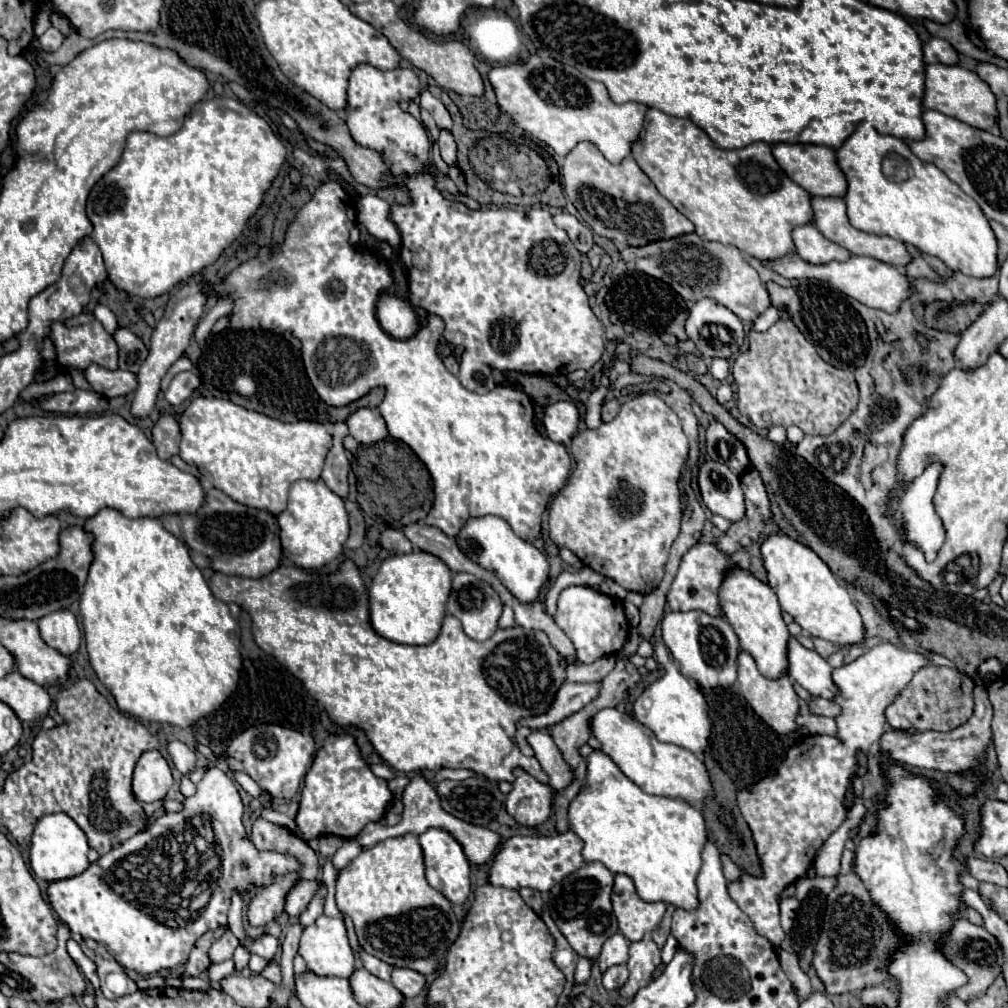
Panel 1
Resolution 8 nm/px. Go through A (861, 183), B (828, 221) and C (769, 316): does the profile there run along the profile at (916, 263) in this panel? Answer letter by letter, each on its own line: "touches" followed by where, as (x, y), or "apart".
A: touches (916, 248)
B: touches (907, 253)
C: apart

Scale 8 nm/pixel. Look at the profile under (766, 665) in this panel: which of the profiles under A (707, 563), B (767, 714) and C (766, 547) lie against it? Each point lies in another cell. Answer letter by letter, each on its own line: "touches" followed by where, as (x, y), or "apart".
A: touches (719, 588)
B: touches (757, 666)
C: touches (775, 595)

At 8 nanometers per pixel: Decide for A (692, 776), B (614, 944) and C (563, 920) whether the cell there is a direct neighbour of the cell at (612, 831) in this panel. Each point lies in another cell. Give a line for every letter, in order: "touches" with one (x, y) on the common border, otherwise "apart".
A: touches (641, 787)
B: apart
C: touches (603, 865)

